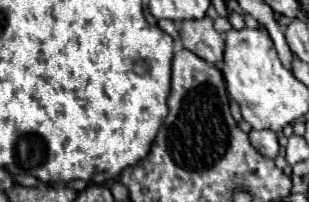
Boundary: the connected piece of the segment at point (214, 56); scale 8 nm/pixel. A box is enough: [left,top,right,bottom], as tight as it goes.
[181,16,225,64]

